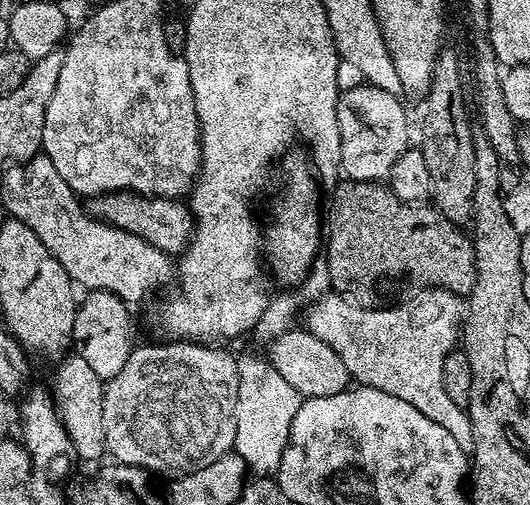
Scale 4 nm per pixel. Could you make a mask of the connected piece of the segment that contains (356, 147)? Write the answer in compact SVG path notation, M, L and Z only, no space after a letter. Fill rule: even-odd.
M362 85L344 90L339 96L337 105L337 129L341 133L341 161L342 174L348 180L356 183L377 183L386 180L391 174L393 161L401 157L401 153L409 146L407 140L407 115L403 112L400 96L387 93L385 89Z

